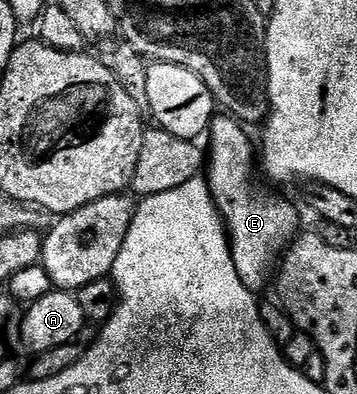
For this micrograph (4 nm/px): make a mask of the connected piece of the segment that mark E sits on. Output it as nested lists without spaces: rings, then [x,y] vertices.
[[[231,115],[212,117],[212,149],[209,147],[206,152],[206,179],[216,209],[224,217],[234,266],[247,288],[260,290],[268,280],[267,272],[271,268],[273,271],[274,265],[301,231],[300,212],[286,197],[252,180],[256,176],[256,168],[258,172],[258,152],[252,149],[247,131],[249,129]]]

